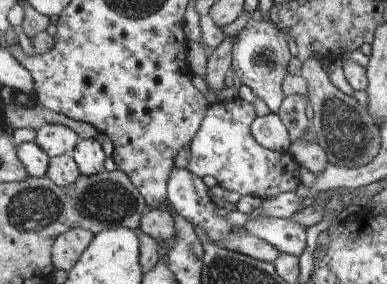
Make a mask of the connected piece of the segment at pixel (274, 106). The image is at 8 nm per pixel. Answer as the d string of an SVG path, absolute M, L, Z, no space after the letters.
M269 18L255 20L251 26L242 29L233 40L232 69L237 74L236 78L251 88L255 96L264 100L273 113L278 112L286 97L282 91L282 82L287 76L291 58L285 34Z

